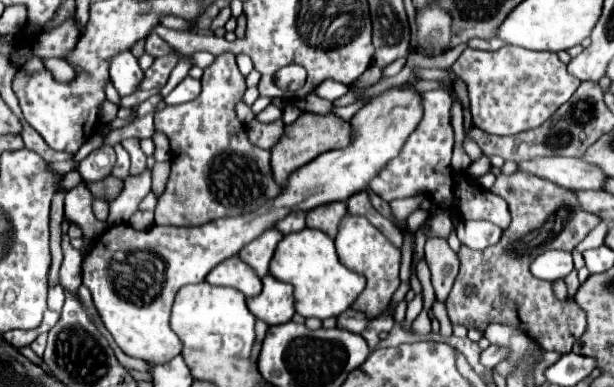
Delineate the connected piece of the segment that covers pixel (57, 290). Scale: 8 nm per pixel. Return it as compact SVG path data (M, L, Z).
M56 284L48 290L48 310L60 314L62 306L64 306L64 288L60 284Z

